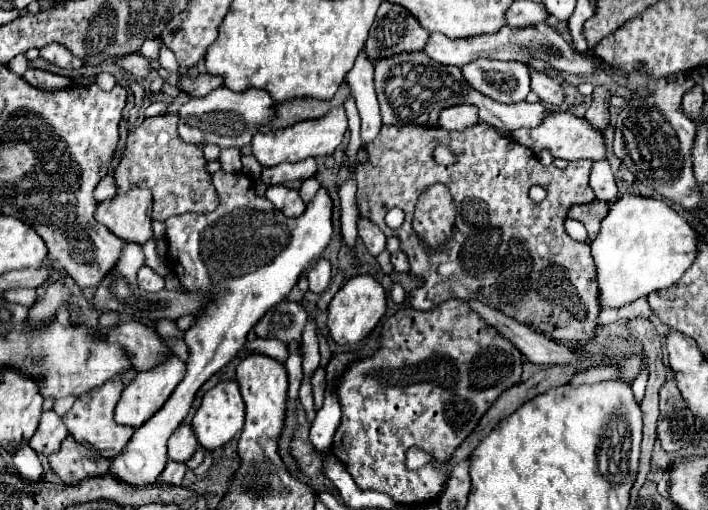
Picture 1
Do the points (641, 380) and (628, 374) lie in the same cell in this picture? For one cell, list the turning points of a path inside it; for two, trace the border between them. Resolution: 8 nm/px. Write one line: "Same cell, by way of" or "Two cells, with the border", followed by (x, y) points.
Two cells, with the border (631, 382), (638, 376), (638, 373), (641, 369), (642, 354), (640, 351)

